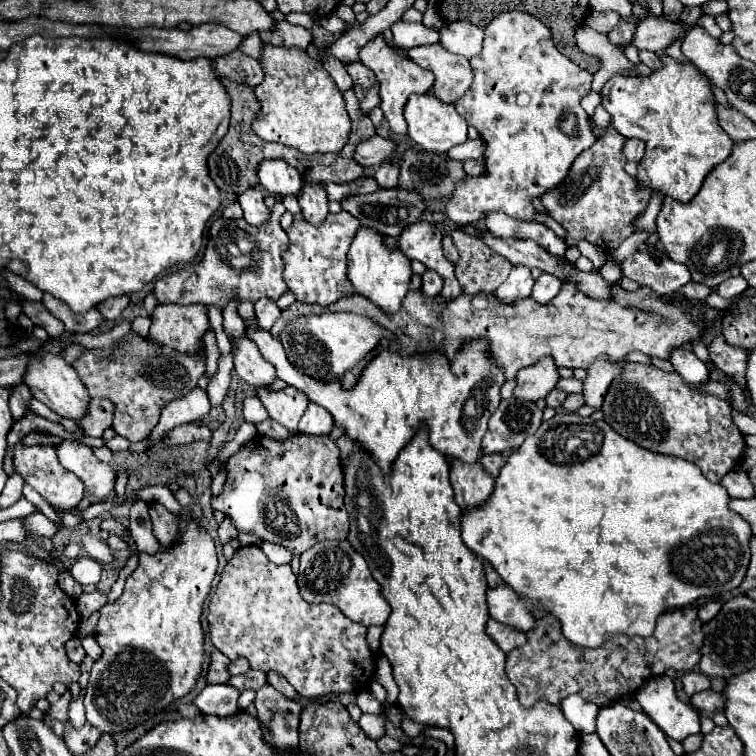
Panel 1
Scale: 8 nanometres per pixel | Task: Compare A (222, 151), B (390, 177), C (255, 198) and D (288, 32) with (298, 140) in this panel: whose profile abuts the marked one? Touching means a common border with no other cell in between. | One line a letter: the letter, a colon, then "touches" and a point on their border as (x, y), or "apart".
A: touches (256, 117)
B: apart
C: apart
D: touches (284, 47)

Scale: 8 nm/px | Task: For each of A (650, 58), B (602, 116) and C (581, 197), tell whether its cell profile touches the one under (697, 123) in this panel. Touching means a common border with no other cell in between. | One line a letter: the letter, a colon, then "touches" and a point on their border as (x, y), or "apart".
A: touches (661, 66)
B: touches (607, 112)
C: touches (642, 187)

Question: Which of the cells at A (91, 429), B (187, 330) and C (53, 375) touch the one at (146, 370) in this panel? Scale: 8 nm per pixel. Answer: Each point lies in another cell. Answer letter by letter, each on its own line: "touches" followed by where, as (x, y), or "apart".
A: touches (112, 406)
B: touches (172, 348)
C: touches (81, 381)

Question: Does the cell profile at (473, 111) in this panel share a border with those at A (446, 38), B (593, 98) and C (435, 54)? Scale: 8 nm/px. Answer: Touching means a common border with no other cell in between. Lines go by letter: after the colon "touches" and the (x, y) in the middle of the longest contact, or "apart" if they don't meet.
A: touches (482, 45)
B: touches (581, 104)
C: touches (470, 85)

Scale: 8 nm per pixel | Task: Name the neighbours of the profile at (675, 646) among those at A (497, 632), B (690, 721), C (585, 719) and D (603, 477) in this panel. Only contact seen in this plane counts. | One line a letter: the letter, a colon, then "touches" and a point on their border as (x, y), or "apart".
A: touches (520, 646)
B: touches (647, 679)
C: touches (581, 697)
D: touches (604, 643)

